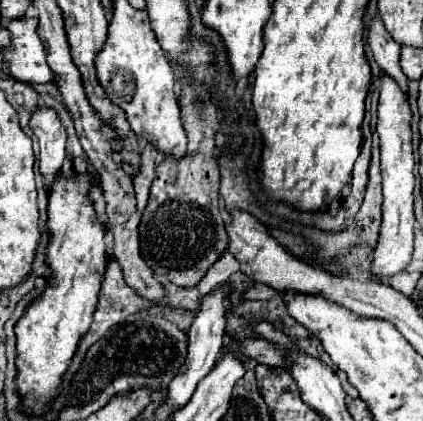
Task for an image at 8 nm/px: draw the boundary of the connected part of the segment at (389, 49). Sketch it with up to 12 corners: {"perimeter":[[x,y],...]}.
{"perimeter":[[373,18],[369,46],[377,64],[407,94],[399,66],[401,46],[379,18]]}

